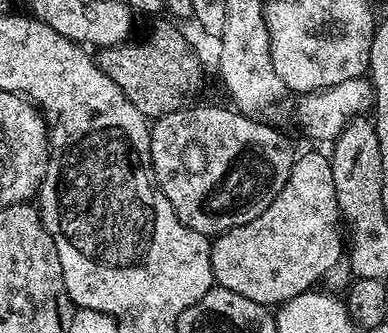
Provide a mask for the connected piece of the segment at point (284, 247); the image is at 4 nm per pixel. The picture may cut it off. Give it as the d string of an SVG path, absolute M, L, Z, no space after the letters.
M312 150L309 154L301 153L297 157L294 168L290 172L290 176L286 180L286 184L282 188L282 192L278 192L278 196L274 196L274 200L262 212L262 216L258 216L253 222L247 222L241 226L234 226L230 230L225 230L212 242L212 276L217 286L224 286L230 292L238 292L242 296L246 296L250 300L254 300L258 304L272 308L281 302L289 302L294 296L304 294L307 290L313 289L317 285L316 282L323 279L329 272L330 268L334 268L336 262L341 261L342 246L340 250L340 230L342 234L342 211L336 193L334 192L334 172L332 171L332 159L327 153L319 154L318 151Z

